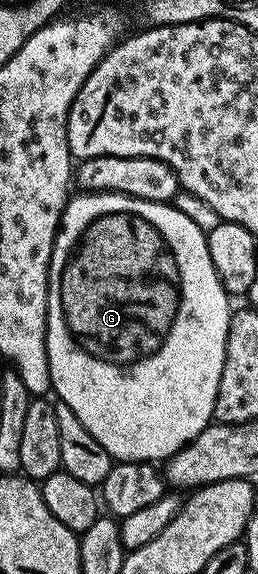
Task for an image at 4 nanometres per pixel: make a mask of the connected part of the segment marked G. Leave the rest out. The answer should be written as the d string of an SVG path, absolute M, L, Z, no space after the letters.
M84 191L79 195L83 196L72 195L63 208L63 217L59 219L59 229L55 235L55 245L51 255L51 269L47 279L47 333L45 334L45 342L47 343L47 353L49 354L51 386L54 395L59 395L58 399L61 403L69 406L69 410L73 410L73 414L77 414L77 422L81 422L81 426L85 426L85 430L89 430L89 434L93 434L93 438L97 438L97 442L101 442L101 446L105 446L105 450L110 454L112 461L166 462L170 456L177 454L177 450L181 450L188 442L195 440L197 434L201 434L201 430L205 430L207 425L212 423L215 414L215 403L217 402L217 386L221 382L221 374L225 366L225 346L229 336L229 322L231 321L231 313L233 311L233 305L231 304L233 304L233 300L232 297L228 296L225 286L217 274L217 270L213 270L213 258L209 258L206 232L201 230L201 226L197 226L197 222L193 222L193 218L181 214L181 210L177 210L174 203L158 204L157 202L149 202L141 198L126 196L120 192Z

